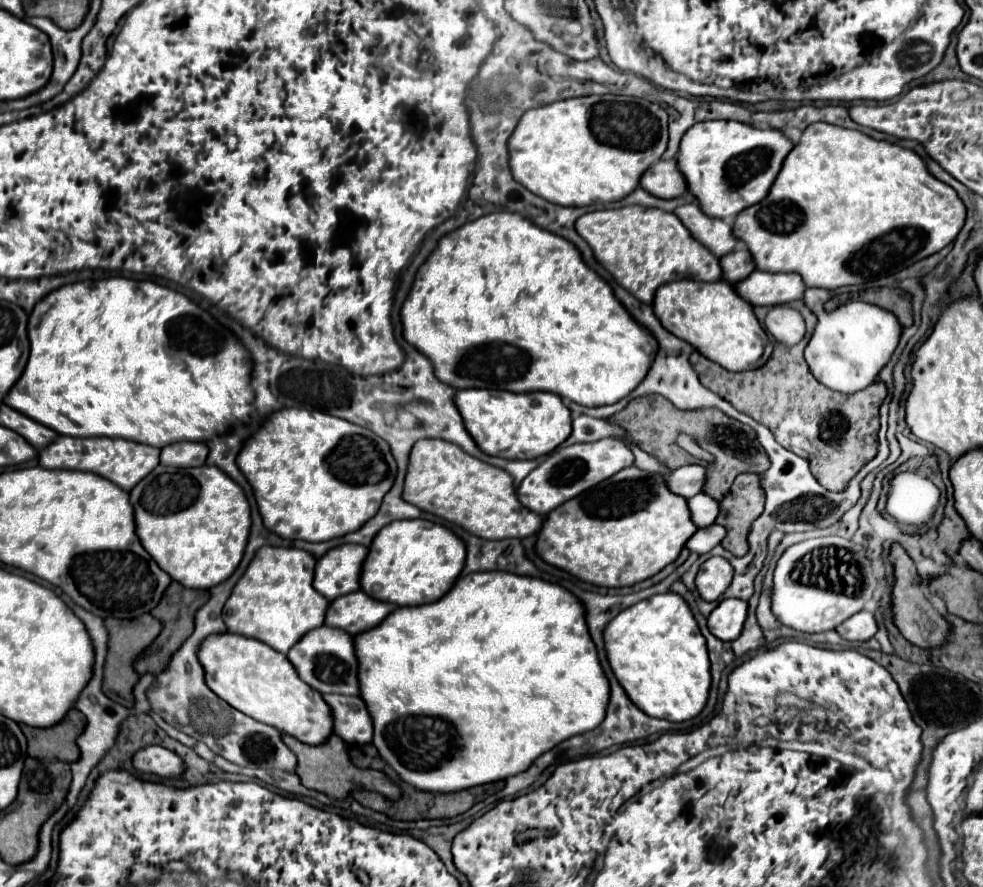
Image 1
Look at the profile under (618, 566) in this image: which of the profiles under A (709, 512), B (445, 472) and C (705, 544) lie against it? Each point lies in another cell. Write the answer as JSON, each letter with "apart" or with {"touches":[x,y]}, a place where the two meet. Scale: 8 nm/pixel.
{"A":{"touches":[690,514]},"B":{"touches":[540,527]},"C":{"touches":[690,537]}}

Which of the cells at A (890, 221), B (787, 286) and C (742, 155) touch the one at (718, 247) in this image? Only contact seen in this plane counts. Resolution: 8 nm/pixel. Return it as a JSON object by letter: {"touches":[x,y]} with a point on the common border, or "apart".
{"A":{"touches":[734,232]},"B":"apart","C":{"touches":[710,214]}}

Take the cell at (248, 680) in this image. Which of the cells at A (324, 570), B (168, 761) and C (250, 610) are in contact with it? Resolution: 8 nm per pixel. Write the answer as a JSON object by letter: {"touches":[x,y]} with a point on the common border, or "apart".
{"A":"apart","B":"apart","C":{"touches":[257,639]}}

